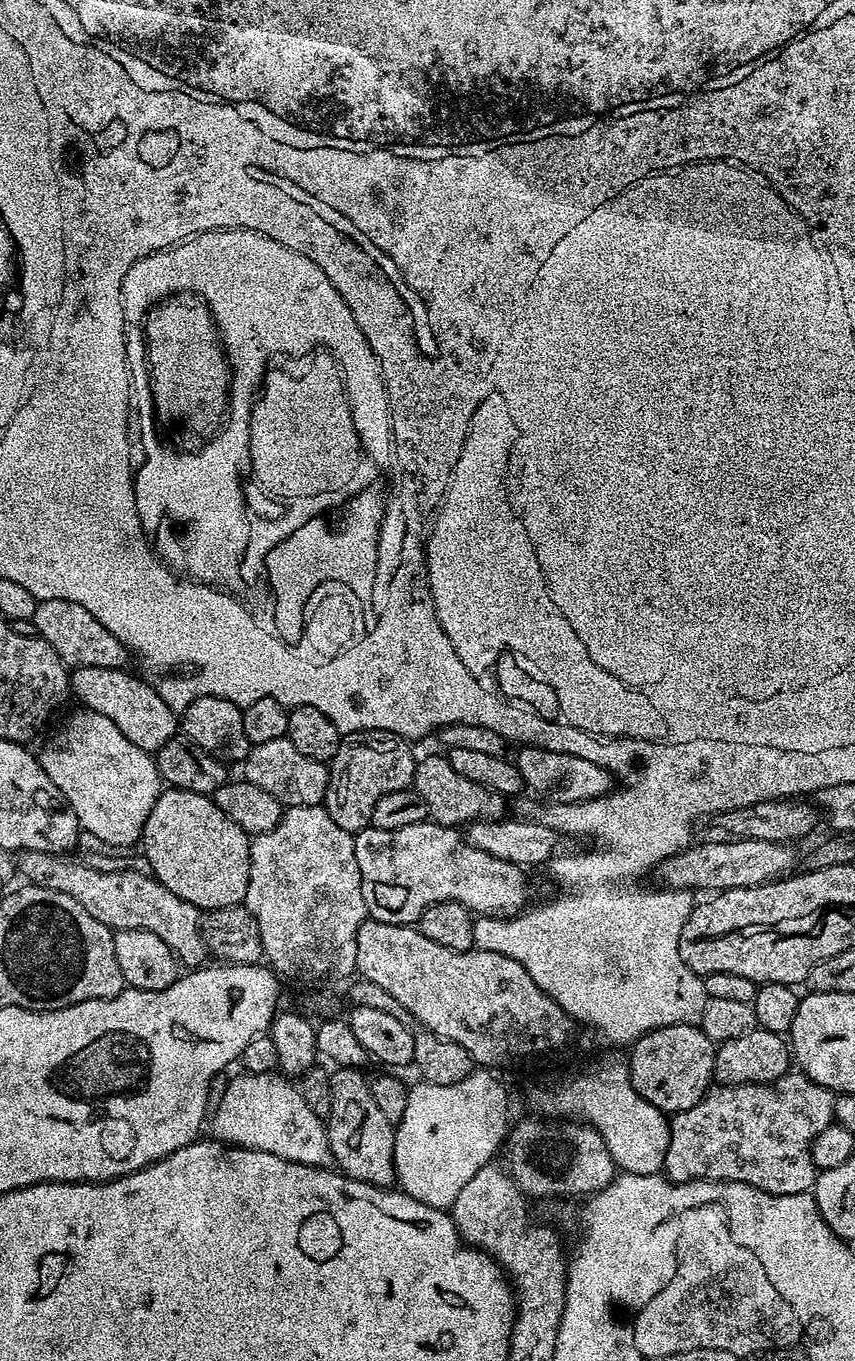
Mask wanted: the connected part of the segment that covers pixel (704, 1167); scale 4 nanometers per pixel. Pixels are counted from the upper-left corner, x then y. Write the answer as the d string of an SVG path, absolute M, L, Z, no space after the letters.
M789 1070L782 1078L778 1078L770 1084L729 1084L713 1085L697 1106L692 1106L690 1110L675 1113L671 1119L669 1128L671 1130L670 1144L667 1146L667 1154L664 1159L663 1171L672 1183L684 1183L692 1180L711 1180L715 1183L740 1182L749 1184L763 1192L769 1192L775 1196L785 1196L786 1194L802 1194L812 1192L818 1184L818 1169L812 1160L812 1145L816 1139L822 1135L827 1128L833 1127L836 1119L836 1096L828 1088L824 1088L818 1082L814 1082L810 1077L805 1076L799 1070Z

